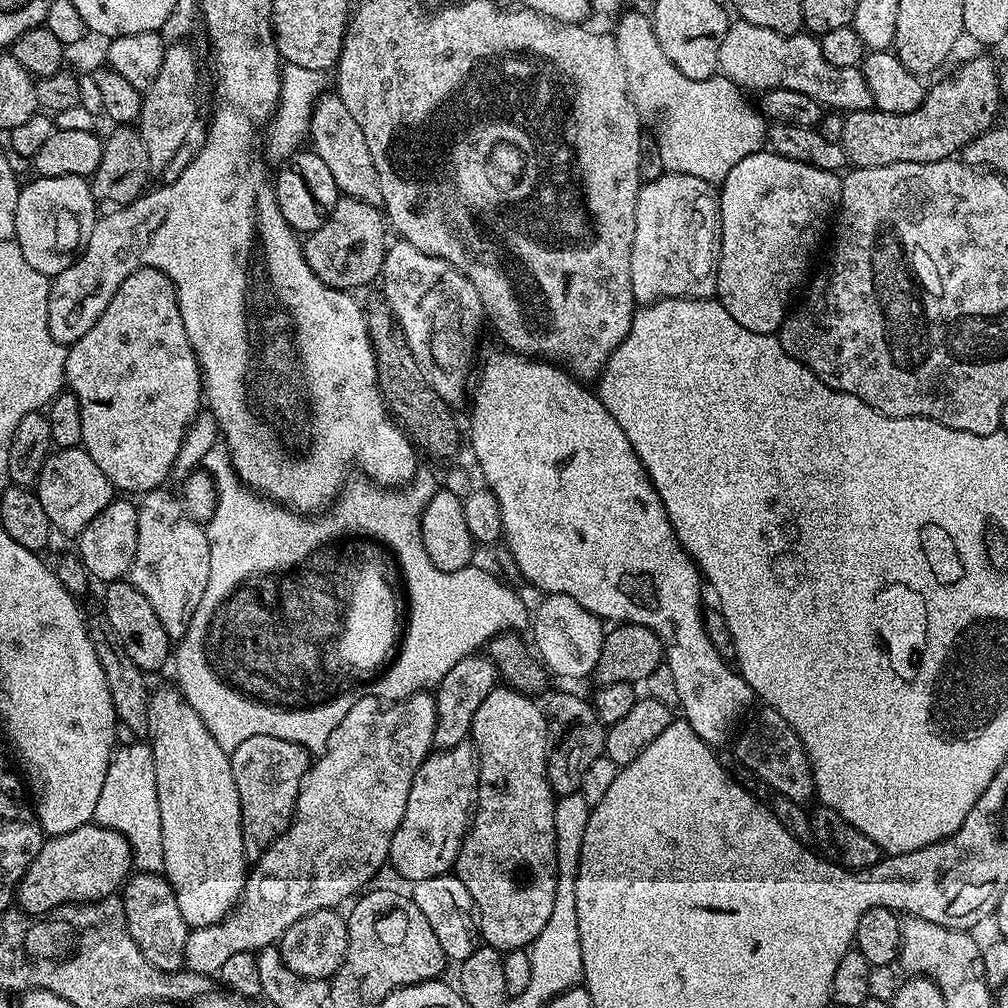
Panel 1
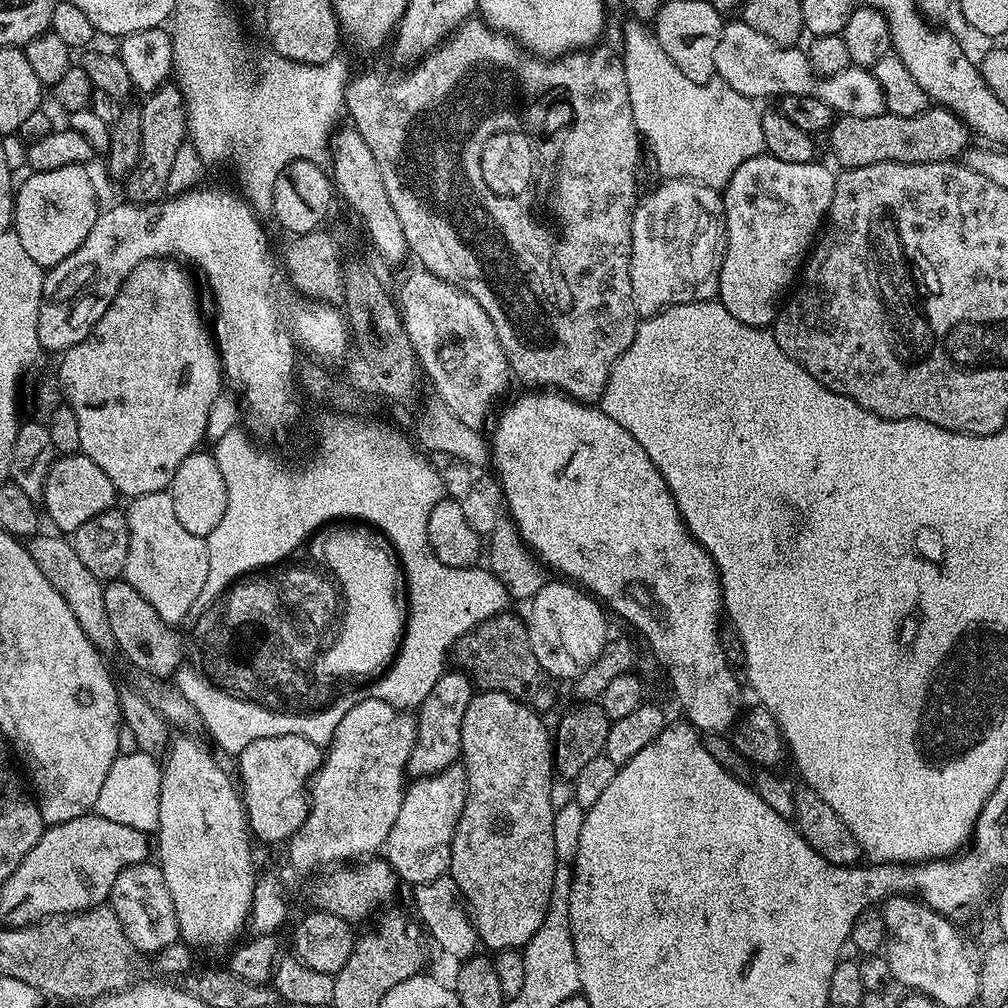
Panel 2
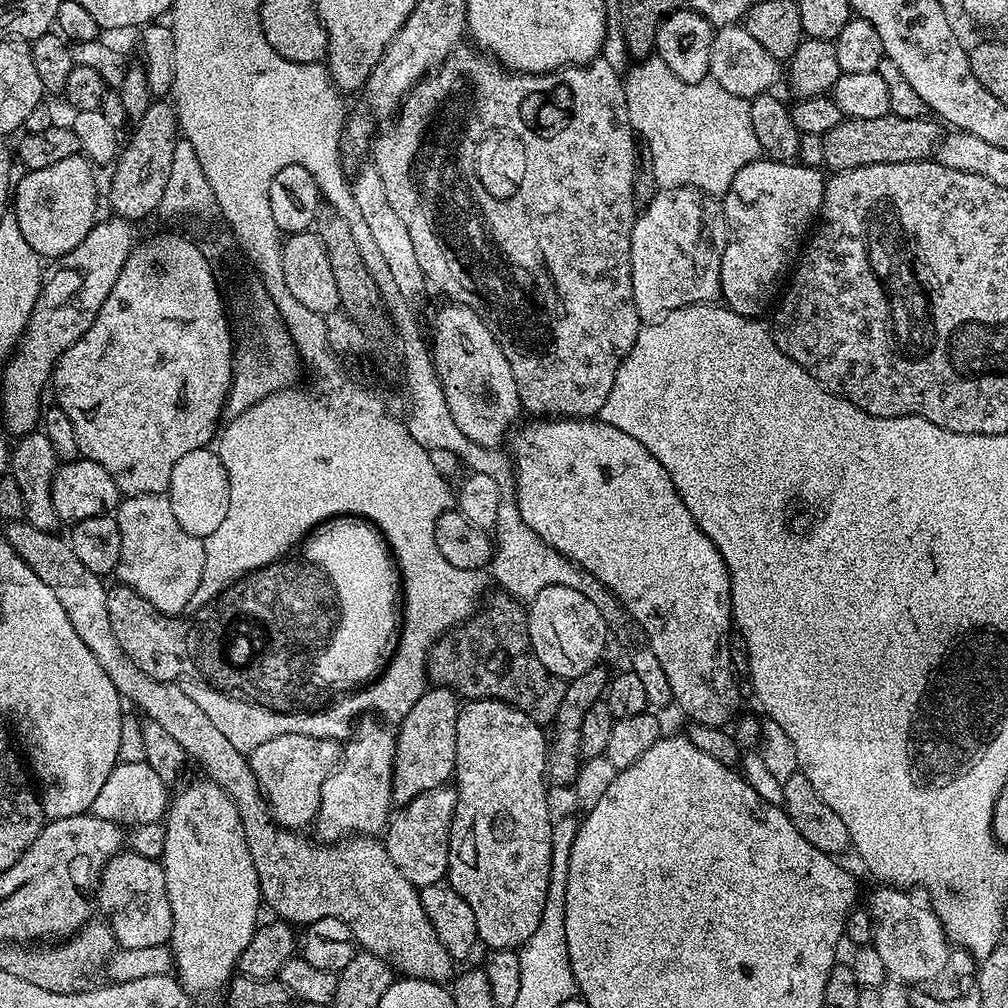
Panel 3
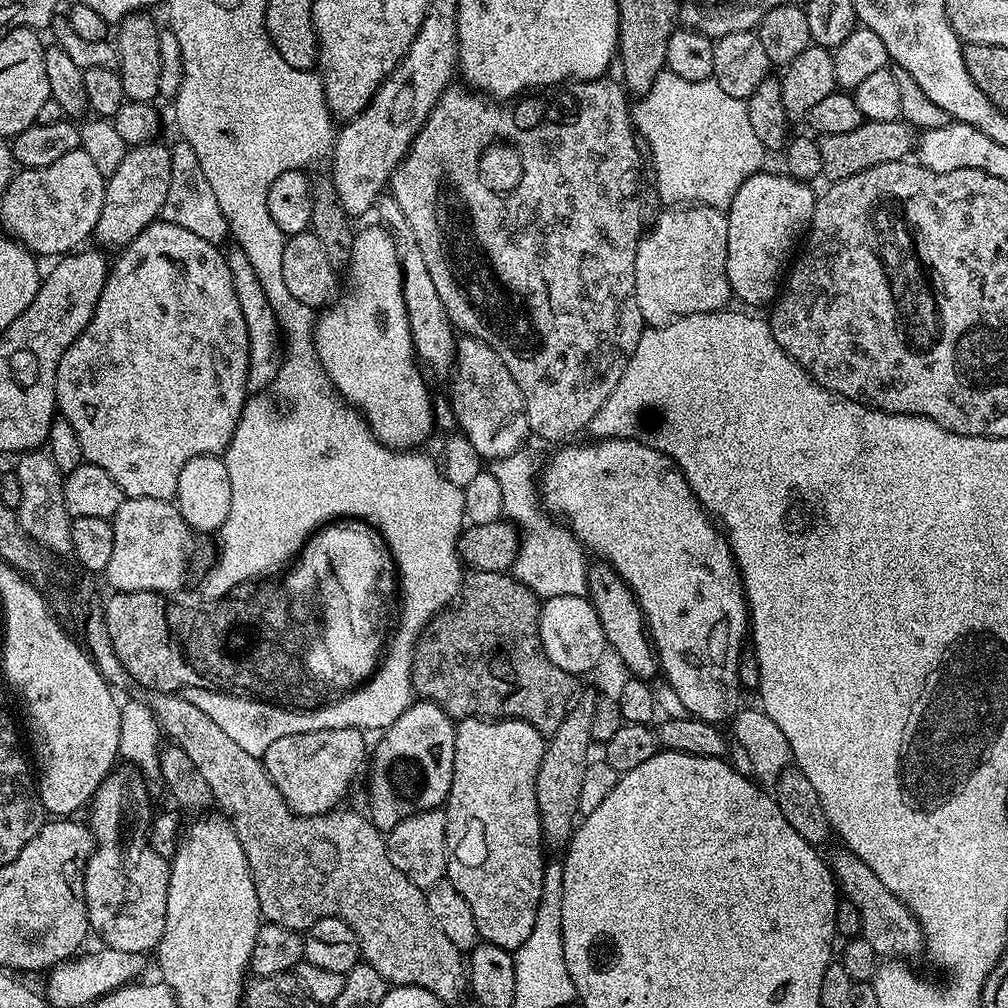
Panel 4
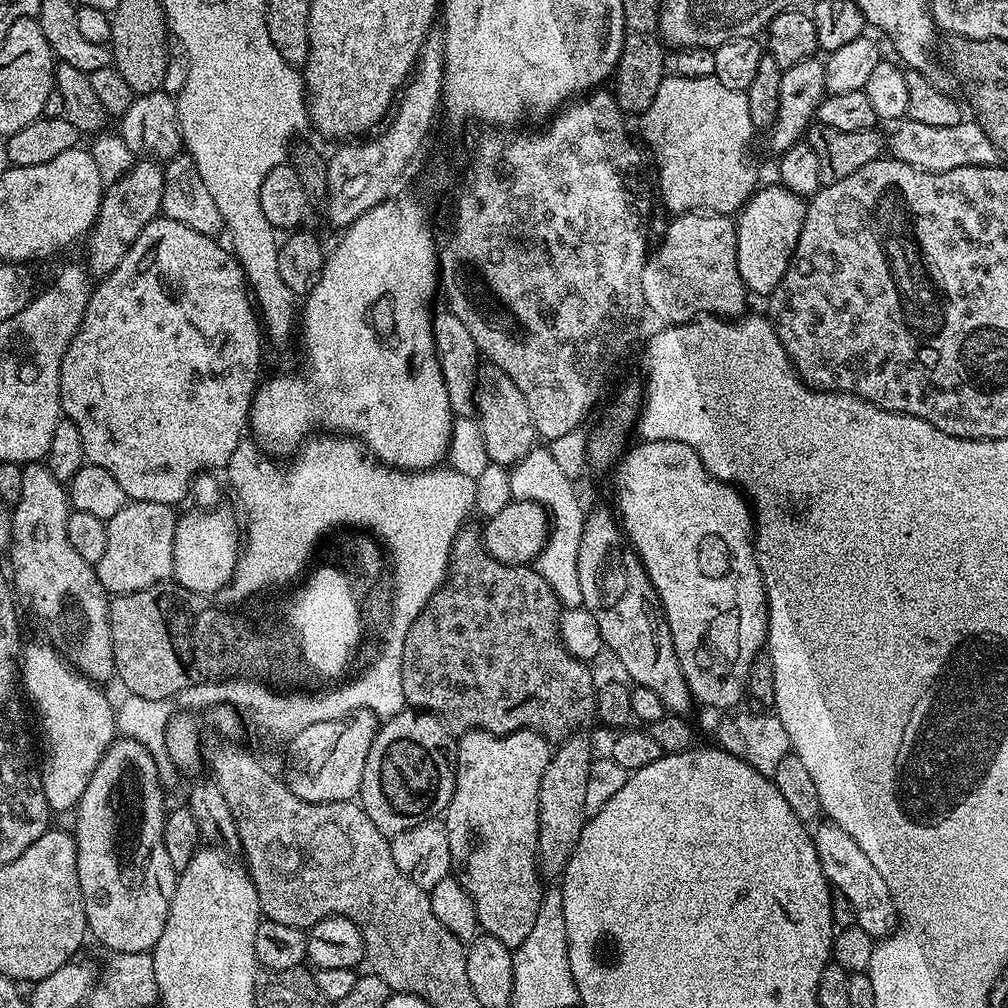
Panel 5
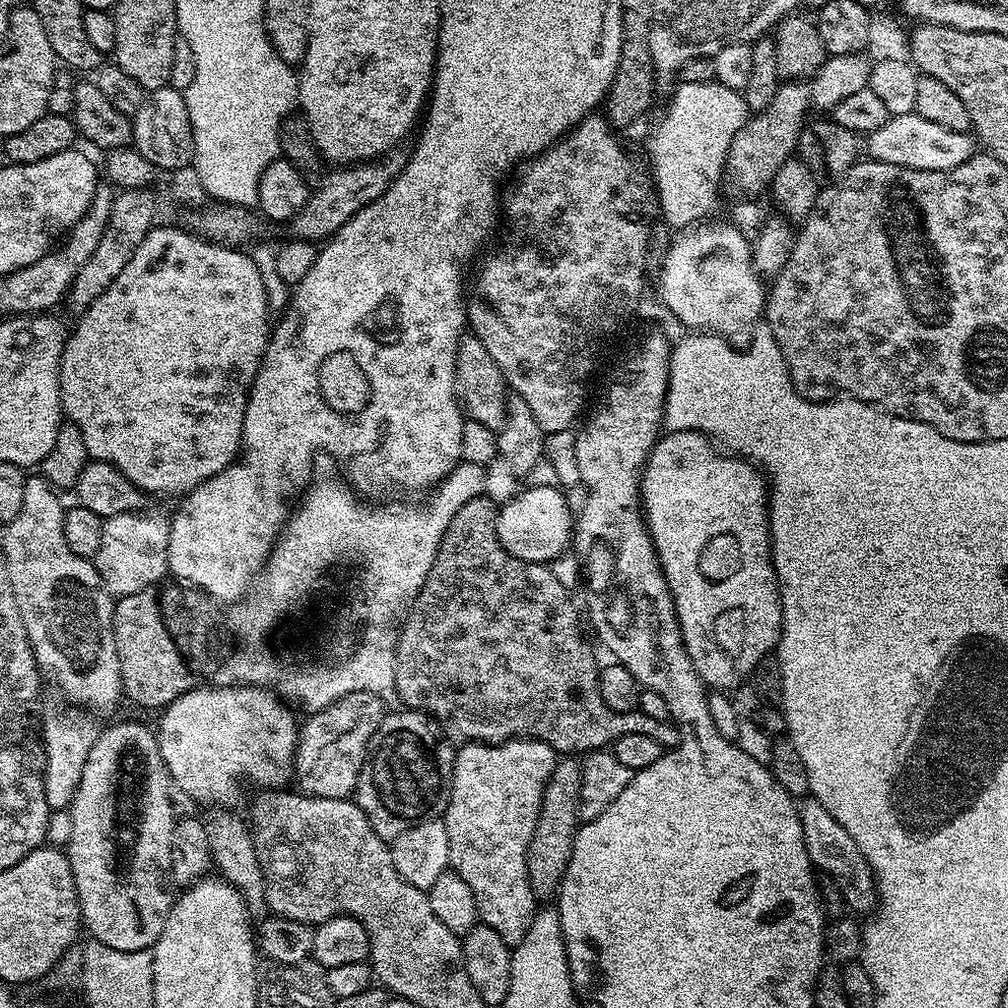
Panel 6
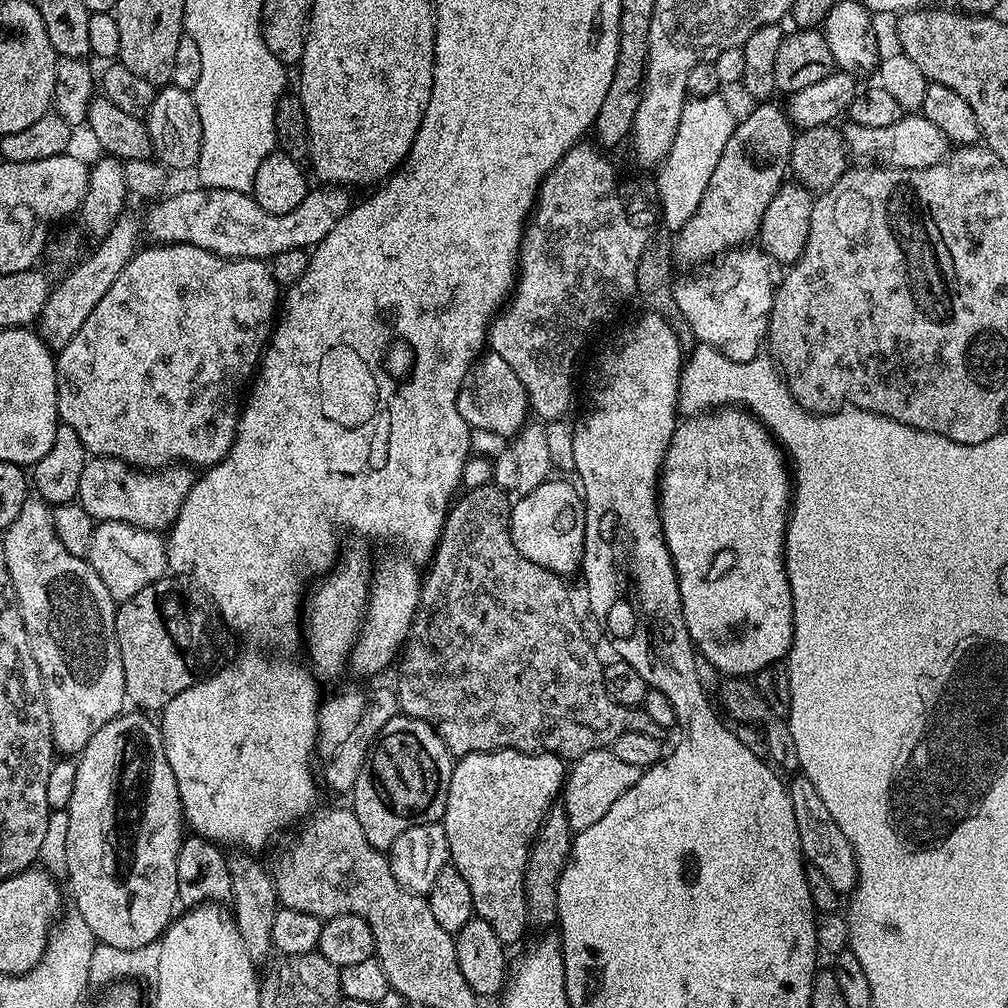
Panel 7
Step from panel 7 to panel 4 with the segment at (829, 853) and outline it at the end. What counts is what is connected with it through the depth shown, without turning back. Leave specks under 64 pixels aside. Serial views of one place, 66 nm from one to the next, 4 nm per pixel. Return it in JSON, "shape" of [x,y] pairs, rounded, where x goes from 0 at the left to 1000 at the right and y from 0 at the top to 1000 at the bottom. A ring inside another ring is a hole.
{"shape":[[[833,843],[829,850],[824,850],[823,860],[828,869],[832,884],[836,892],[847,895],[851,907],[855,911],[855,928],[863,938],[867,938],[870,949],[873,950],[901,950],[918,943],[917,924],[909,914],[909,908],[883,883],[879,883],[875,871],[855,855],[855,851],[846,845]]]}

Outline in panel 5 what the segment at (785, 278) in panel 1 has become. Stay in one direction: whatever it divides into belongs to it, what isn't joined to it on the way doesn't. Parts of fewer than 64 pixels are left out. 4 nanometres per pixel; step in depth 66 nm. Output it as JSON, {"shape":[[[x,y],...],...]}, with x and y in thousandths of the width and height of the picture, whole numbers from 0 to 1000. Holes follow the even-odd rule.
{"shape":[[[770,181],[763,187],[751,186],[738,199],[729,215],[730,259],[732,272],[743,291],[751,290],[758,296],[770,287],[772,280],[776,280],[796,232],[796,220],[801,207],[799,195],[786,191]]]}

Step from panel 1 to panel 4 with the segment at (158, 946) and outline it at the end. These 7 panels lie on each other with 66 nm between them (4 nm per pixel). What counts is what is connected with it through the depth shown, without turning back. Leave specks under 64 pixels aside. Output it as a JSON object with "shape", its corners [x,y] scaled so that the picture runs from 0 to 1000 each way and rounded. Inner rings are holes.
{"shape":[[[116,760],[107,767],[105,773],[101,776],[101,780],[97,780],[95,789],[91,791],[89,799],[89,807],[91,806],[91,813],[89,813],[89,820],[91,828],[95,831],[95,840],[91,842],[91,850],[88,851],[87,857],[83,860],[83,894],[87,900],[87,915],[92,926],[95,925],[100,929],[102,936],[113,942],[129,942],[130,944],[150,945],[159,937],[161,931],[161,923],[165,919],[165,887],[167,886],[167,862],[168,854],[164,850],[159,849],[152,843],[147,834],[147,823],[151,816],[153,802],[147,799],[147,786],[143,783],[145,779],[144,771],[138,762],[134,760]]]}

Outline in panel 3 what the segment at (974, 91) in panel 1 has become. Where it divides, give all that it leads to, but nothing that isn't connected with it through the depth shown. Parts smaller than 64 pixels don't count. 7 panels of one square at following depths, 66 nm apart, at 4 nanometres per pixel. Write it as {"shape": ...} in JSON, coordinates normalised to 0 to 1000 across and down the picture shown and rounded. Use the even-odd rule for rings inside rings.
{"shape":[[[884,113],[875,117],[834,118],[827,129],[817,136],[818,159],[826,172],[847,169],[851,165],[907,161],[922,158],[930,150],[935,138],[934,124],[928,118],[900,119]]]}

